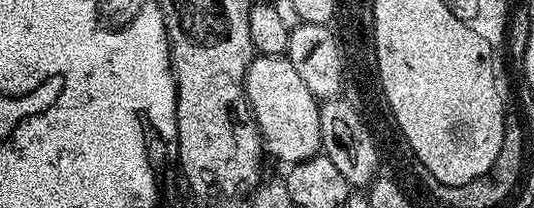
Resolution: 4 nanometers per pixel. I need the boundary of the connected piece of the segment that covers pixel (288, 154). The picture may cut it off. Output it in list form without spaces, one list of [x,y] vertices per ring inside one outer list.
[[[254,55],[249,69],[245,71],[243,96],[253,110],[257,126],[261,129],[261,143],[270,157],[282,160],[285,166],[292,166],[321,152],[321,104],[318,97],[307,90],[303,78],[299,78],[288,58]]]

